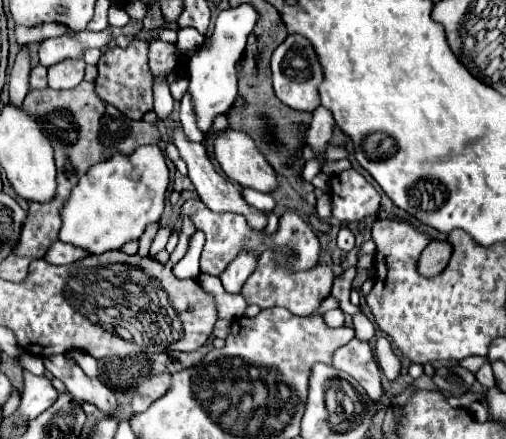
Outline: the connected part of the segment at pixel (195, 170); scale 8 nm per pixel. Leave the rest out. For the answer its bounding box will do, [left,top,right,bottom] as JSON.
[173,125,267,229]

